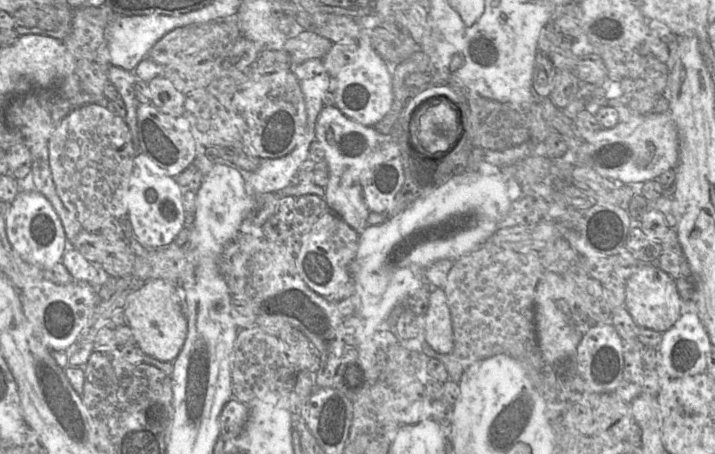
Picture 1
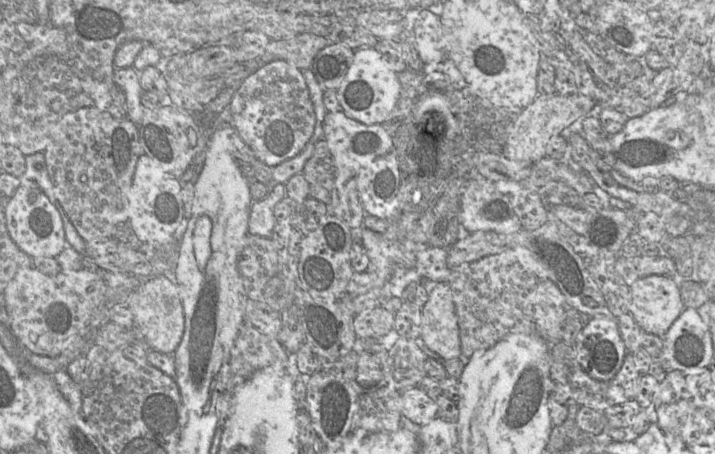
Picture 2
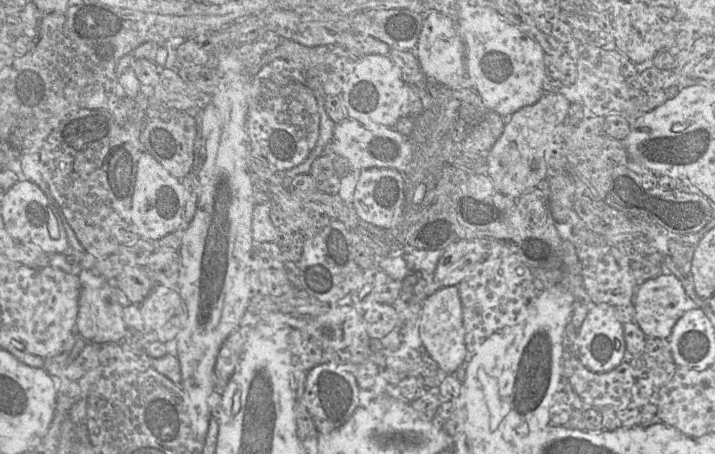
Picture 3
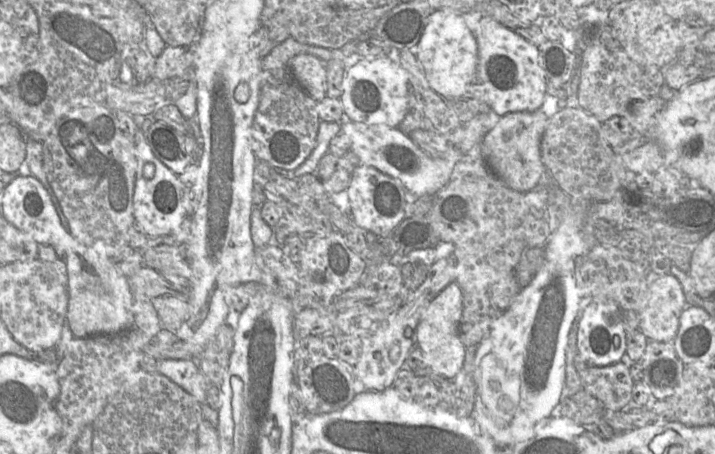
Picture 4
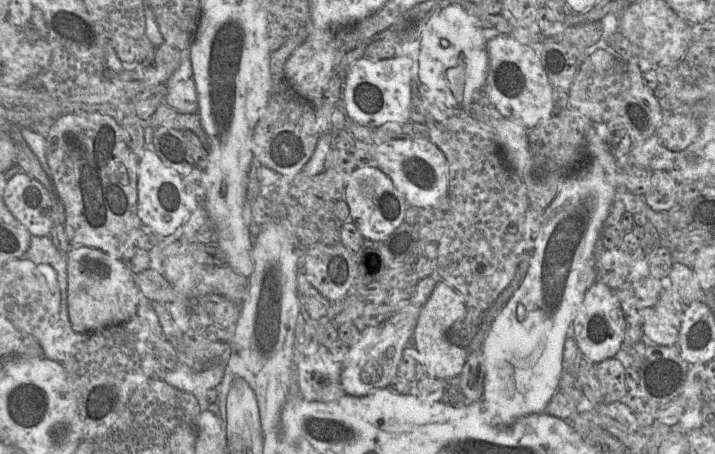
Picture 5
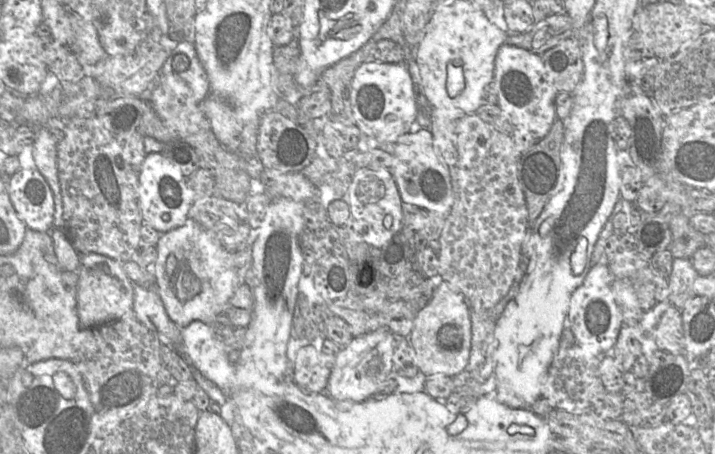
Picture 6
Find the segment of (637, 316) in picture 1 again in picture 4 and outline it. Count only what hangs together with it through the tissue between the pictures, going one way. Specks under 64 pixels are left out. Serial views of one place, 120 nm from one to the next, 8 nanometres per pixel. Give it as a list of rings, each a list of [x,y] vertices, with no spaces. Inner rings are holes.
[[[671,273],[653,276],[648,300],[639,312],[639,329],[650,341],[672,342],[687,303],[681,284]]]

